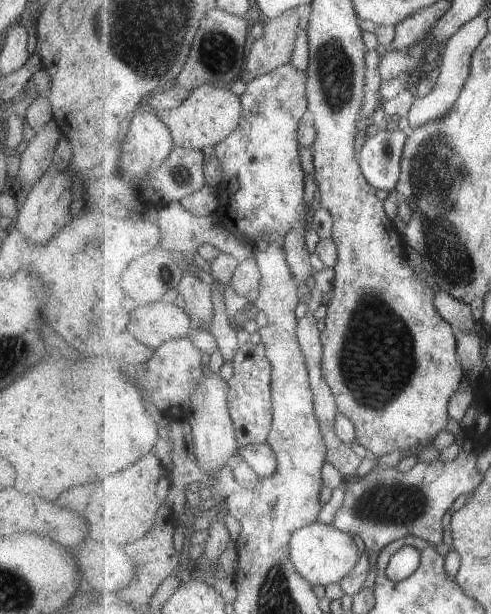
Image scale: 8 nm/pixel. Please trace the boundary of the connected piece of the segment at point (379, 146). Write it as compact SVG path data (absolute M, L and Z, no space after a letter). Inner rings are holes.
M383 127L365 141L359 157L367 179L377 189L390 193L396 191L397 183L401 181L401 163L410 133Z

